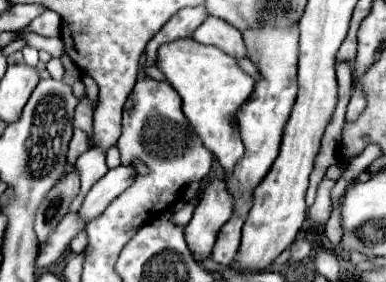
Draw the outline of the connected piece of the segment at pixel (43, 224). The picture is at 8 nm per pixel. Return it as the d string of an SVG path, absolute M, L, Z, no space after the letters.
M72 172L66 178L62 178L48 192L46 200L40 204L40 208L36 212L36 224L34 224L34 230L38 234L40 244L48 242L48 236L52 234L52 230L68 214L68 208L70 208L72 200L76 198L78 190L80 190L80 180L78 180L76 172Z

